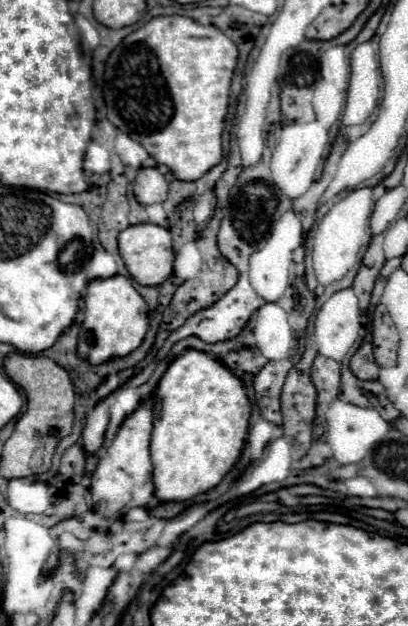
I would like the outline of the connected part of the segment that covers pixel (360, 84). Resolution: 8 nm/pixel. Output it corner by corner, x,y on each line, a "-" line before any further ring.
371,42
359,44
351,54
351,82
347,90
347,106
343,112
343,126
365,122
379,100
381,70
377,52

